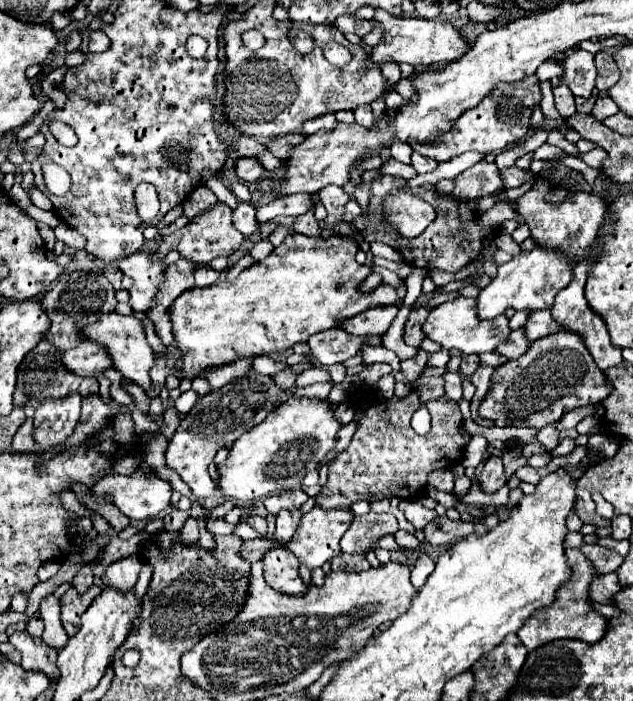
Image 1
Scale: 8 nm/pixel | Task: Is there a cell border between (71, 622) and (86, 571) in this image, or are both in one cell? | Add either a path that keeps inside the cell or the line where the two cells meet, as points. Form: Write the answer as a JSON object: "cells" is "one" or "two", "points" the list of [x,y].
{"cells":"two","points":[[72,586],[76,591],[84,594],[97,582]]}

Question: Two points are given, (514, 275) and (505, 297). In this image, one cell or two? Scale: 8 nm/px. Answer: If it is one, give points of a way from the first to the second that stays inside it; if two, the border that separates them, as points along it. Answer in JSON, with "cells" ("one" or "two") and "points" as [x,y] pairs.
{"cells":"one","points":[[514,286]]}

